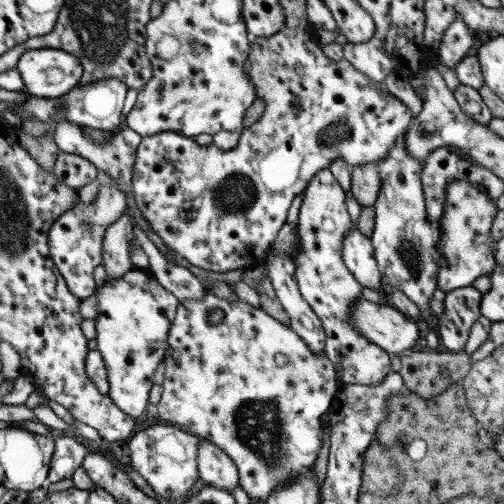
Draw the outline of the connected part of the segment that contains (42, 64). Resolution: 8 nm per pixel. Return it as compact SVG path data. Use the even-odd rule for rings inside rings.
M60 49L26 50L17 62L25 90L40 98L58 98L79 84L83 66L78 57Z

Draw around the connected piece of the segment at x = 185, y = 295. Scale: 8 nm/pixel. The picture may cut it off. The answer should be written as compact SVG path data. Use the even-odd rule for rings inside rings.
M136 222L133 223L133 233L136 242L148 256L149 270L163 288L176 296L180 303L185 300L202 300L206 289L197 277L188 269L170 263Z

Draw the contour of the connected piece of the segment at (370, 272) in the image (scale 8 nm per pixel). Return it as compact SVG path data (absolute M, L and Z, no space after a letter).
M356 227L348 231L342 241L342 260L362 287L374 291L382 288L382 274L376 264L374 248Z

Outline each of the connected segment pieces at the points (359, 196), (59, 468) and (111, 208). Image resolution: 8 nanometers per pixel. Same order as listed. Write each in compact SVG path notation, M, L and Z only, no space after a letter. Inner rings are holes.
M377 163L351 169L351 193L361 206L373 206L378 198L381 180Z
M57 434L55 451L49 466L48 482L55 483L71 478L73 472L81 466L90 448L76 436Z
M99 185L96 200L93 204L84 204L79 200L72 210L65 212L58 221L50 227L48 234L49 252L54 265L66 281L68 290L78 298L85 300L92 295L97 288L93 272L102 264L104 250L104 234L108 226L116 223L127 208L126 197L115 186Z

